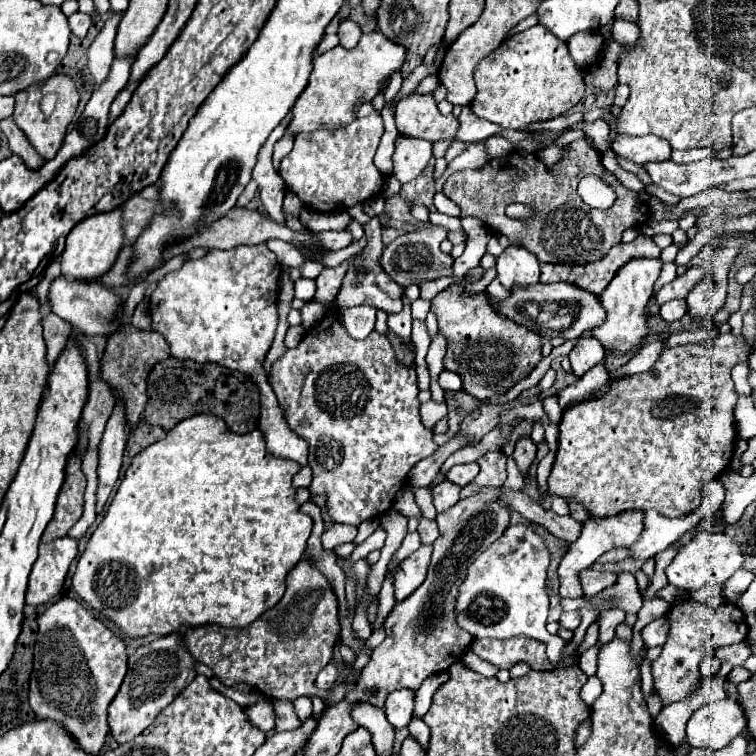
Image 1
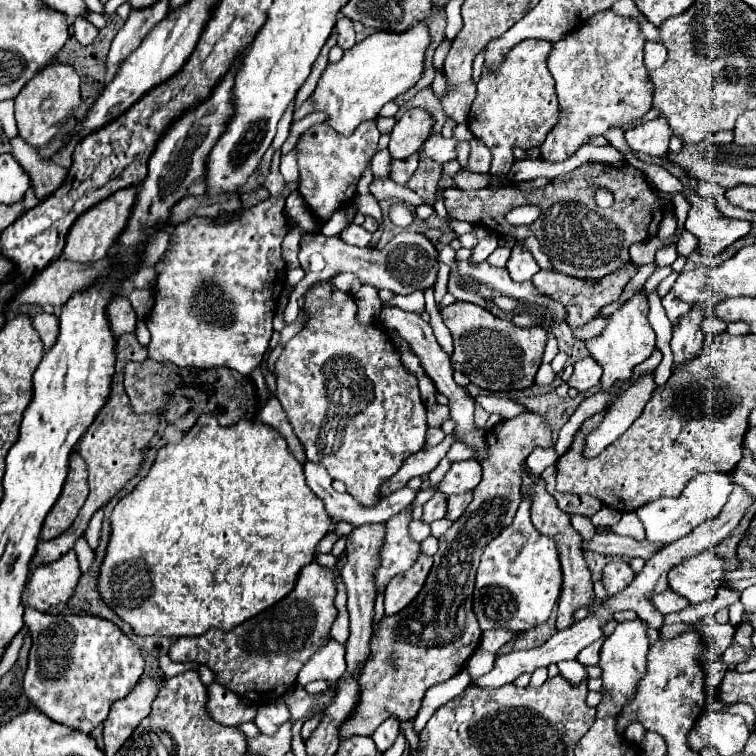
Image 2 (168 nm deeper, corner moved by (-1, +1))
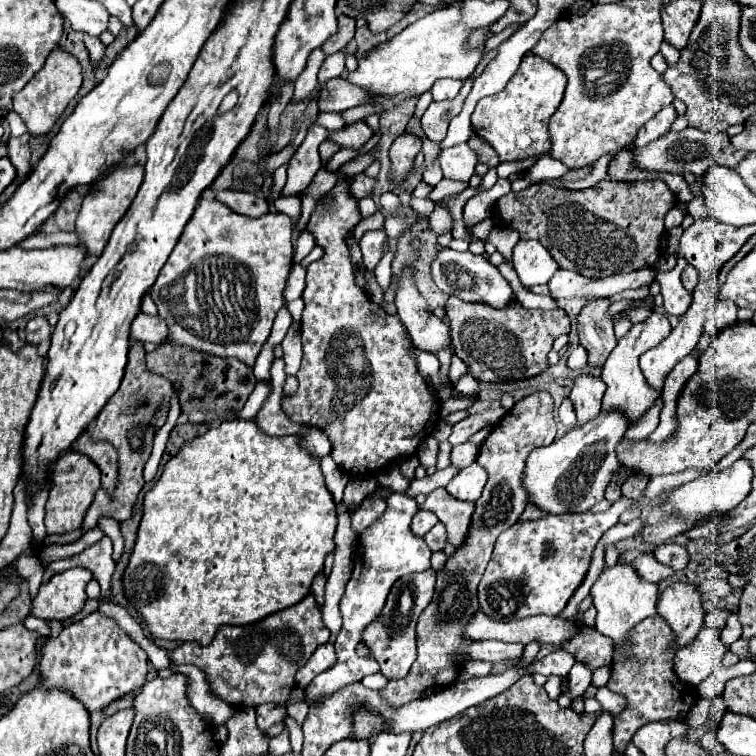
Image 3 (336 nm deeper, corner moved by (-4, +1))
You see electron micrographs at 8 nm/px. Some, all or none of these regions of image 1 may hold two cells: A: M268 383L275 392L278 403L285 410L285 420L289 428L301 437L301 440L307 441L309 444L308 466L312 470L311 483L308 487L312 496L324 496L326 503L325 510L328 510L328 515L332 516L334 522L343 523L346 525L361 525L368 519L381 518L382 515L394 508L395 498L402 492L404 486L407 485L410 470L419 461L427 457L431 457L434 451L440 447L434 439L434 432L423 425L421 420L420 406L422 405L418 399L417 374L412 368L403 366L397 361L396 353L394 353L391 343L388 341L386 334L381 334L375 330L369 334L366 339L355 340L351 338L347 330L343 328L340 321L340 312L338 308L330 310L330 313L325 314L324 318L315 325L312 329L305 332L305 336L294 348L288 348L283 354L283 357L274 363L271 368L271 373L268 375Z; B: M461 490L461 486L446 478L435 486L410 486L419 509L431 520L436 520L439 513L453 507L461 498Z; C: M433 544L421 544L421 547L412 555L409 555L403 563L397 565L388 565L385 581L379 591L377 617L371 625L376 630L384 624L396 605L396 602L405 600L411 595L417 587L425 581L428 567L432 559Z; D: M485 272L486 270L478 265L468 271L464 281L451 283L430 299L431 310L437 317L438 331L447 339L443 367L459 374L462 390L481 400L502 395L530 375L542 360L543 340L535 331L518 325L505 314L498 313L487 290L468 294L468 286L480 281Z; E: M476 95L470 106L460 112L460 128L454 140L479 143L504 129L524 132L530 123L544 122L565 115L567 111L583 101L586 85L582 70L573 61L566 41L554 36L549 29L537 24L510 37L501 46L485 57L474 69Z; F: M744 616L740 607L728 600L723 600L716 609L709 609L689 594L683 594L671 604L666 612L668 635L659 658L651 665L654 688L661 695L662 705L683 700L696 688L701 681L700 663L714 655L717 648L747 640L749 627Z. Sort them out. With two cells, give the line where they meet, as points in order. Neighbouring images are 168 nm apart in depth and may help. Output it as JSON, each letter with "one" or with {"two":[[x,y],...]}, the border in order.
{"A":"one","B":{"two":[[433,486],[432,502],[437,514]]},"C":{"two":[[397,567],[393,574],[393,591],[396,601]]},"D":"one","E":{"two":[[470,106],[479,117],[495,122],[504,128]]},"F":"one"}

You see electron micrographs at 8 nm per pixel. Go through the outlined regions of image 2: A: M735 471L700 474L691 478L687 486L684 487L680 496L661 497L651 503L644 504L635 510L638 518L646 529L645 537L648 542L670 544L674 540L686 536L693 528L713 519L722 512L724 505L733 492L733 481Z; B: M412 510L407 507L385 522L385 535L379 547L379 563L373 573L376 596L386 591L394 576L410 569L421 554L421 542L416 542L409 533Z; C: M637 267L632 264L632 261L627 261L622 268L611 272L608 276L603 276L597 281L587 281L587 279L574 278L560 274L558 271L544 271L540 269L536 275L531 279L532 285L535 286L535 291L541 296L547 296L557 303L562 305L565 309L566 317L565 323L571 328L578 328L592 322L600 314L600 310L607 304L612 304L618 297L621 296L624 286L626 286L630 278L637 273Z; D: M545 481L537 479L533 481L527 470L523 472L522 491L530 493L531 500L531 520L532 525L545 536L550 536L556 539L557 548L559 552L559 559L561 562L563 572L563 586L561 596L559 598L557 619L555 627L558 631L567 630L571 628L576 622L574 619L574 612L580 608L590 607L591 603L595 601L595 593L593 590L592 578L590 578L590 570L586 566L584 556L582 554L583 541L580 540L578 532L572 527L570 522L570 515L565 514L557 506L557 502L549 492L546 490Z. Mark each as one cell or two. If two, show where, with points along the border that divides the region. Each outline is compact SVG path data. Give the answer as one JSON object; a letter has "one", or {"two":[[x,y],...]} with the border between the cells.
{"A":"one","B":"one","C":"one","D":"one"}

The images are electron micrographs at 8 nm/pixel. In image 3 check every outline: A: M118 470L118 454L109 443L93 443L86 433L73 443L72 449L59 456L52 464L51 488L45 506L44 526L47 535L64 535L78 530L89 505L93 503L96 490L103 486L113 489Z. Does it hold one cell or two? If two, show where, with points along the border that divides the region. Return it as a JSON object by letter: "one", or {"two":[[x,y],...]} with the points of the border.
{"A":{"two":[[72,449],[84,453],[99,469],[101,485]]}}

